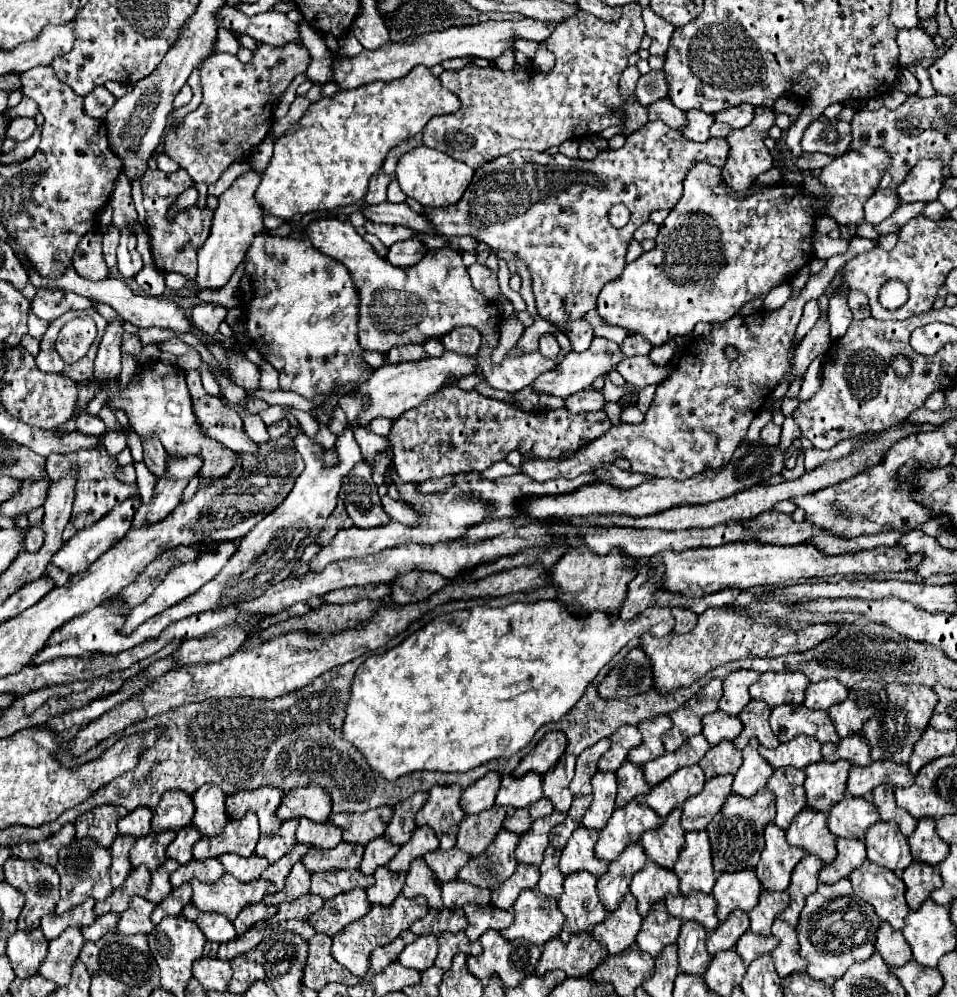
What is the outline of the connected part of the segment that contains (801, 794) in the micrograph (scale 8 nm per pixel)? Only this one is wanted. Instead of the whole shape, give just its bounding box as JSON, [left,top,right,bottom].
[767,768,807,828]

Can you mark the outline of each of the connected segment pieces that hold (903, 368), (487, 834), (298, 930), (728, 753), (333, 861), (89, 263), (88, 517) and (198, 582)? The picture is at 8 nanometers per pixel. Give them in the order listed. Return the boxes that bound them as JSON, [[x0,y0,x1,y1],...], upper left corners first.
[[891,356,911,376],[457,806,515,856],[278,920,315,940],[699,740,741,778],[301,842,365,874],[73,230,109,282],[47,444,139,530],[123,542,235,632]]

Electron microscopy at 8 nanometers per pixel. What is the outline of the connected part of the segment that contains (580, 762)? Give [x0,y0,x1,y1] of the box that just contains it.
[571,738,611,796]

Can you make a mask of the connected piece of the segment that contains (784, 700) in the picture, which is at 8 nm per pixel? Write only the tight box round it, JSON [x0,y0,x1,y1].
[749,672,809,708]

